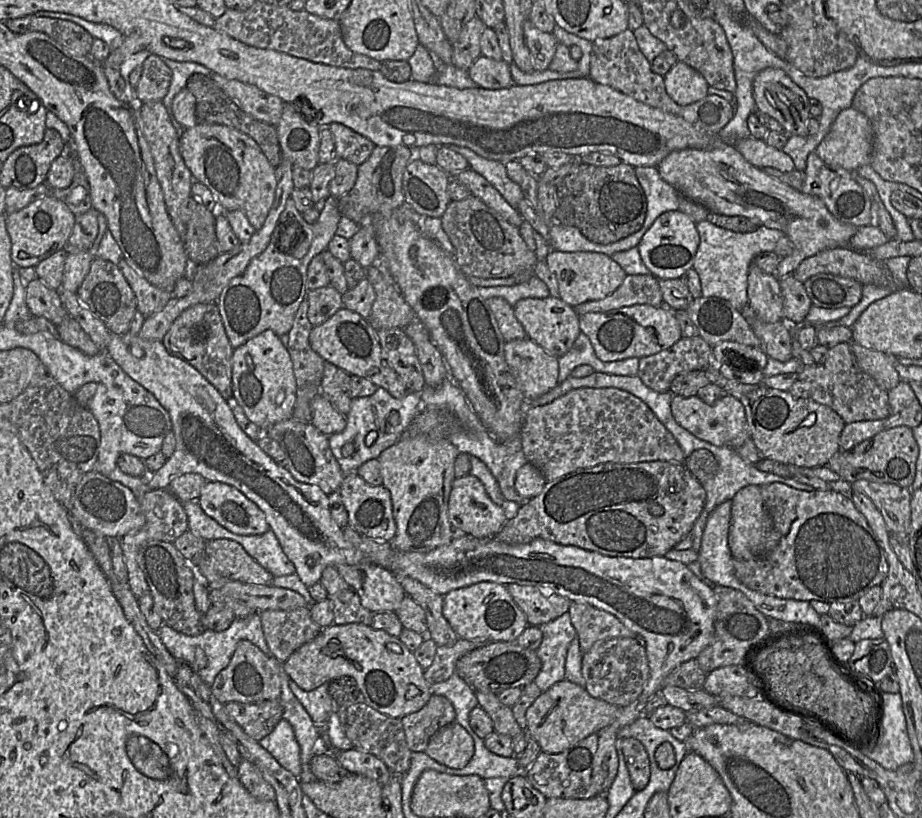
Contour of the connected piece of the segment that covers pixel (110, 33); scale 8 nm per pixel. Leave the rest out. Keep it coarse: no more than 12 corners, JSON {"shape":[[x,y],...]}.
{"shape":[[39,11],[34,17],[73,22],[111,51],[118,49],[126,36],[116,28],[93,23],[62,12]]}

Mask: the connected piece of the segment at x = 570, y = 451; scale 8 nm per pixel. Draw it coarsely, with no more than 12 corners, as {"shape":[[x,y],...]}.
{"shape":[[612,387],[530,406],[547,481],[603,463],[684,464],[653,411]]}

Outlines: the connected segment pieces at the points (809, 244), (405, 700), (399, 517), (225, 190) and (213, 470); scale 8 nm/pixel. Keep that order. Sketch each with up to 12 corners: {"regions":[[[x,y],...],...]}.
{"regions":[[[720,140],[657,166],[711,213],[782,231],[806,258],[849,246],[858,227]],[[331,624],[283,663],[303,690],[341,677],[391,717],[433,694],[396,636]],[[407,432],[380,454],[395,550],[453,540],[460,453]],[[198,123],[180,135],[193,179],[218,211],[256,230],[275,200],[275,168],[255,140]],[[162,341],[106,352],[169,412],[175,450],[150,490],[197,473],[264,512],[307,587],[370,561],[328,495],[240,428],[220,392]]]}

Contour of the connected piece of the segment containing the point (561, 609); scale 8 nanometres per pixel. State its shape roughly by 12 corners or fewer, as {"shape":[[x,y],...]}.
{"shape":[[505,585],[541,626],[568,612],[571,601],[536,587]]}

